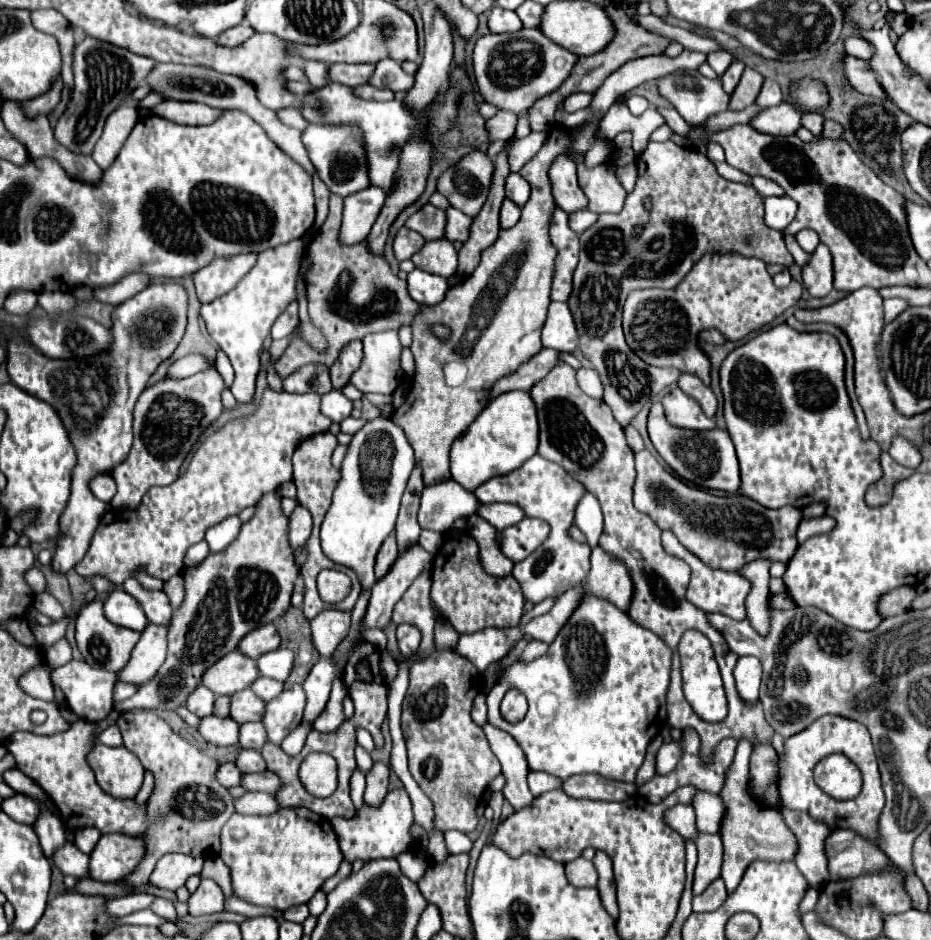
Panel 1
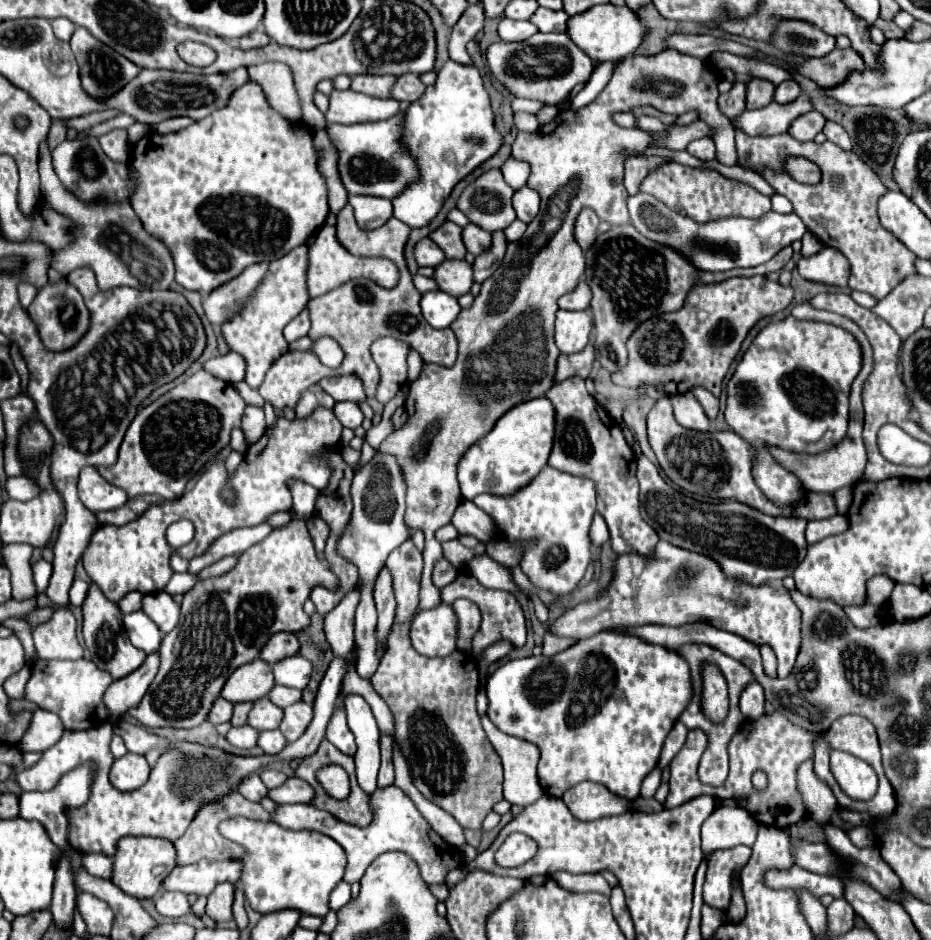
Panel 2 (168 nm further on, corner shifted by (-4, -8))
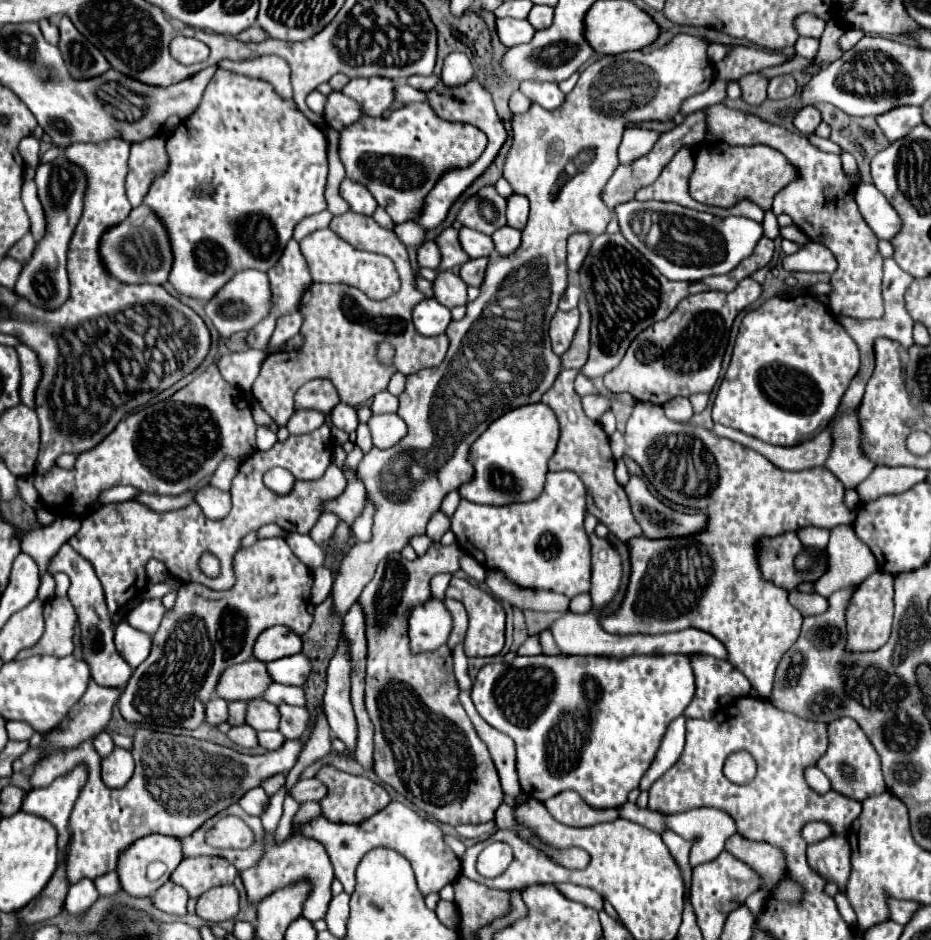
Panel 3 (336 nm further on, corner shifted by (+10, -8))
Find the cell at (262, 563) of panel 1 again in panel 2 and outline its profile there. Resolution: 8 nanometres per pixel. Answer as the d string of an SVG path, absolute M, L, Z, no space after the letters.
M292 518L286 526L274 528L262 542L250 546L240 558L238 564L218 578L208 578L198 582L190 592L184 594L182 614L178 626L162 638L160 644L160 672L152 680L148 692L144 694L138 708L128 710L126 714L134 716L146 728L194 728L206 720L214 700L220 696L220 690L228 676L242 664L254 660L268 638L276 632L298 632L308 626L308 614L304 614L302 604L310 596L312 586L324 586L336 590L336 576L324 562L316 558L306 522Z

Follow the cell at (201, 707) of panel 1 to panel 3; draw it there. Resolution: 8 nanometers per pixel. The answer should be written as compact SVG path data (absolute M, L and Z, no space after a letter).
M214 696L208 704L206 704L206 722L210 724L222 724L228 720L228 702Z

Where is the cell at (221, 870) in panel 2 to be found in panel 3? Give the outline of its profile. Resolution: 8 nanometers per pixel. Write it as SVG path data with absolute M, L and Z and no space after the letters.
M196 856L186 858L172 872L172 882L184 886L190 898L200 898L208 888L232 884L238 870L218 856Z

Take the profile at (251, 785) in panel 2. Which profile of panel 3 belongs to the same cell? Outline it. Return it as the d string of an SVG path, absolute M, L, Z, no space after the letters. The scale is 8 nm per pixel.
M252 788L250 792L246 792L242 796L242 800L238 802L250 816L262 816L266 804L268 804L268 794L264 792L264 788Z

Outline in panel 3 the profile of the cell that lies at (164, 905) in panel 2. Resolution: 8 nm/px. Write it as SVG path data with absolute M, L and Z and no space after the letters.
M166 882L156 894L154 894L154 906L160 908L166 914L174 914L174 916L184 916L186 914L186 902L188 902L188 892L174 884L174 882Z

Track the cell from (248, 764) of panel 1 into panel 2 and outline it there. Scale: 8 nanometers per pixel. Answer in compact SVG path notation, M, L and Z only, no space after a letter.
M262 770L260 772L260 780L264 780L264 784L268 786L268 788L276 788L276 786L280 786L284 780L286 780L288 776L284 774L284 772L276 772L276 770Z

